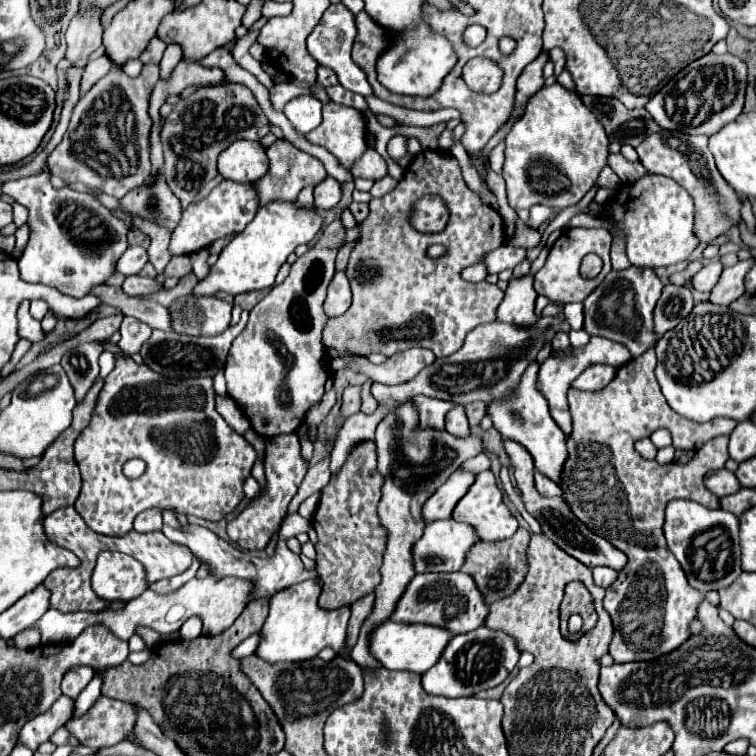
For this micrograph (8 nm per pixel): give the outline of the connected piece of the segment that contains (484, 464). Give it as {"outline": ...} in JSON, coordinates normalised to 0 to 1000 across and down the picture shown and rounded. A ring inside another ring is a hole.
{"outline":[[[636,599],[636,602],[631,602],[631,604],[618,607],[610,618],[612,618],[615,623],[620,623],[620,626],[631,627],[648,620],[648,608],[642,599]]]}

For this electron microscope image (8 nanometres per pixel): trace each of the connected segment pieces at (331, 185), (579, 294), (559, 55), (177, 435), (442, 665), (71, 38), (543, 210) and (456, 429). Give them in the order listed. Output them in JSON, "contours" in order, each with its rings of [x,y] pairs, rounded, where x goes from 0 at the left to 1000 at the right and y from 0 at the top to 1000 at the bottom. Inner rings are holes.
{"contours":[[[[430,234],[417,247],[417,274],[419,276],[440,276],[451,266],[451,242],[440,234]]],[[[753,303],[747,306],[729,327],[726,340],[721,345],[721,351],[716,353],[716,358],[708,364],[708,385],[713,390],[726,393],[729,398],[745,398],[745,401],[771,399],[787,382],[790,377],[800,369],[800,364],[808,358],[808,345],[806,345],[806,329],[808,329],[808,319],[811,313],[806,311],[806,306],[800,303]],[[776,335],[790,335],[798,340],[798,358],[790,364],[790,369],[771,369],[766,364],[766,351],[769,343]]],[[[734,62],[728,66],[726,73],[733,83],[733,99],[737,103],[747,89],[749,73],[746,67],[739,62]]],[[[155,475],[155,485],[149,488],[149,493],[144,496],[144,501],[139,501],[139,509],[131,520],[128,536],[123,541],[120,557],[118,562],[110,567],[110,586],[104,581],[104,586],[99,586],[99,610],[107,620],[107,631],[110,631],[110,647],[107,655],[99,665],[99,673],[107,679],[107,684],[112,687],[112,692],[136,708],[168,708],[176,700],[176,687],[192,676],[192,673],[210,673],[216,676],[226,676],[231,681],[261,681],[269,687],[279,687],[279,689],[290,689],[295,681],[306,679],[313,665],[321,660],[321,636],[324,631],[332,626],[332,618],[337,612],[337,594],[321,581],[321,575],[316,575],[313,570],[308,570],[308,565],[287,546],[284,541],[284,515],[282,515],[282,501],[279,499],[266,499],[266,501],[221,501],[216,496],[208,496],[205,491],[200,491],[194,483],[181,483],[176,475]],[[184,604],[189,610],[194,610],[194,631],[184,631],[184,634],[168,634],[160,623],[160,618],[176,607]]],[[[634,829],[628,835],[602,840],[589,861],[583,864],[575,882],[557,893],[560,911],[567,919],[586,919],[586,922],[623,922],[639,911],[657,909],[671,898],[679,882],[687,874],[687,861],[681,845],[673,845],[665,835],[652,835],[644,829]]],[[[118,9],[99,17],[89,36],[89,78],[94,78],[102,89],[112,89],[115,75],[134,62],[134,12]]],[[[710,269],[710,271],[705,271],[702,274],[702,290],[700,290],[700,298],[705,300],[705,303],[710,303],[721,290],[726,290],[729,287],[729,274],[721,274],[721,271],[716,271],[716,269]]],[[[604,536],[594,549],[591,549],[591,560],[589,560],[589,567],[602,575],[602,578],[620,578],[620,560],[618,560],[618,552],[615,552],[615,541],[610,536]]]]}

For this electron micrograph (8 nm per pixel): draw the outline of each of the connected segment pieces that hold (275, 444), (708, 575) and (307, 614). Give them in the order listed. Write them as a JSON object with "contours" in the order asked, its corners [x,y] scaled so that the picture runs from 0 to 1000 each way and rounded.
{"contours":[[[[380,573],[380,575],[364,575],[358,581],[351,583],[351,631],[353,631],[353,647],[343,649],[340,657],[335,657],[329,663],[329,668],[300,692],[300,708],[303,713],[316,721],[319,726],[327,729],[345,729],[353,724],[353,718],[358,716],[358,710],[364,705],[369,705],[374,684],[380,681],[380,671],[385,665],[385,660],[390,657],[406,620],[409,620],[409,610],[401,607],[398,602],[398,589],[390,573]]],[[[896,660],[885,663],[880,673],[880,713],[885,729],[898,742],[901,753],[909,761],[909,769],[922,782],[951,782],[956,776],[964,776],[975,761],[980,758],[980,742],[978,742],[978,687],[956,673],[935,673],[927,665]]],[[[414,769],[393,771],[377,782],[369,782],[356,795],[356,813],[343,835],[343,856],[337,866],[353,877],[369,874],[403,874],[422,866],[425,858],[438,856],[443,866],[459,861],[459,824],[462,803],[425,806],[419,800],[425,776]]]]}

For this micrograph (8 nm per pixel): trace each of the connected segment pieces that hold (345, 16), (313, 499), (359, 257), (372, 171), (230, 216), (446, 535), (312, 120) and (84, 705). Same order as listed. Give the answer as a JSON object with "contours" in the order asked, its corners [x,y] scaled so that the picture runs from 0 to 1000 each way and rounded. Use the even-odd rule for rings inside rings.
{"contours":[[[[454,4],[435,7],[433,15],[430,15],[430,20],[425,22],[425,28],[419,30],[419,36],[417,36],[414,44],[411,44],[409,70],[422,81],[422,86],[430,86],[430,89],[440,91],[440,94],[448,99],[448,107],[451,107],[451,112],[454,112],[456,118],[488,128],[488,126],[493,126],[493,118],[488,107],[485,107],[485,99],[483,99],[483,94],[464,78],[464,62],[467,62],[470,46],[472,46],[470,20],[467,20]]],[[[414,652],[409,660],[403,660],[403,663],[398,665],[398,671],[396,671],[396,681],[401,681],[403,687],[411,687],[419,663],[422,663],[422,652]]],[[[557,200],[541,216],[533,237],[515,258],[504,263],[491,263],[488,287],[478,295],[478,316],[464,332],[462,351],[456,356],[467,385],[467,401],[456,417],[433,425],[427,435],[427,456],[446,462],[451,470],[467,467],[480,472],[488,472],[491,467],[507,467],[517,472],[525,464],[536,464],[544,459],[570,462],[575,472],[591,472],[602,467],[623,435],[656,423],[657,406],[667,393],[667,386],[657,377],[649,377],[644,372],[612,372],[610,356],[635,347],[647,332],[663,327],[665,321],[665,287],[660,284],[660,279],[642,271],[636,261],[618,247],[604,210],[586,200]],[[562,258],[581,258],[594,276],[594,292],[581,308],[557,308],[541,295],[541,279]],[[570,324],[586,324],[591,329],[589,337],[583,343],[570,343],[565,337],[565,329]]],[[[485,197],[478,210],[464,221],[467,234],[503,237],[512,230],[512,217],[499,197]]],[[[295,239],[287,250],[282,250],[271,263],[263,269],[253,269],[239,287],[239,295],[226,311],[224,332],[226,337],[250,337],[258,329],[279,324],[284,316],[303,311],[303,308],[316,308],[324,303],[324,298],[337,287],[343,276],[340,269],[340,255],[332,245],[316,245],[311,239]]],[[[599,687],[573,689],[562,694],[560,710],[546,721],[546,753],[549,758],[607,755],[626,718],[628,705],[620,694]]],[[[396,126],[377,139],[374,149],[385,160],[390,173],[403,179],[425,163],[425,134],[411,126]]],[[[126,890],[126,896],[120,898],[120,903],[102,922],[102,940],[99,940],[97,948],[110,946],[128,927],[128,922],[134,919],[134,906],[136,906],[136,893],[134,890]]]]}

